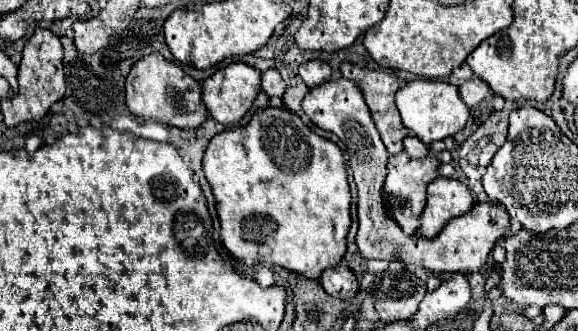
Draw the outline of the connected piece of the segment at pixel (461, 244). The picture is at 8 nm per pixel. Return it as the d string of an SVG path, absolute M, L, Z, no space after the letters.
M343 77L337 81L327 81L307 93L307 97L303 99L303 111L317 127L335 133L347 147L353 179L359 189L359 229L355 239L361 257L401 261L405 265L423 267L433 273L475 273L483 269L493 245L509 231L509 215L505 213L505 207L495 203L477 203L465 215L451 219L433 239L427 239L419 233L405 235L385 207L383 185L389 153L379 137L379 131L373 123L373 117L369 115L369 107L359 87Z

